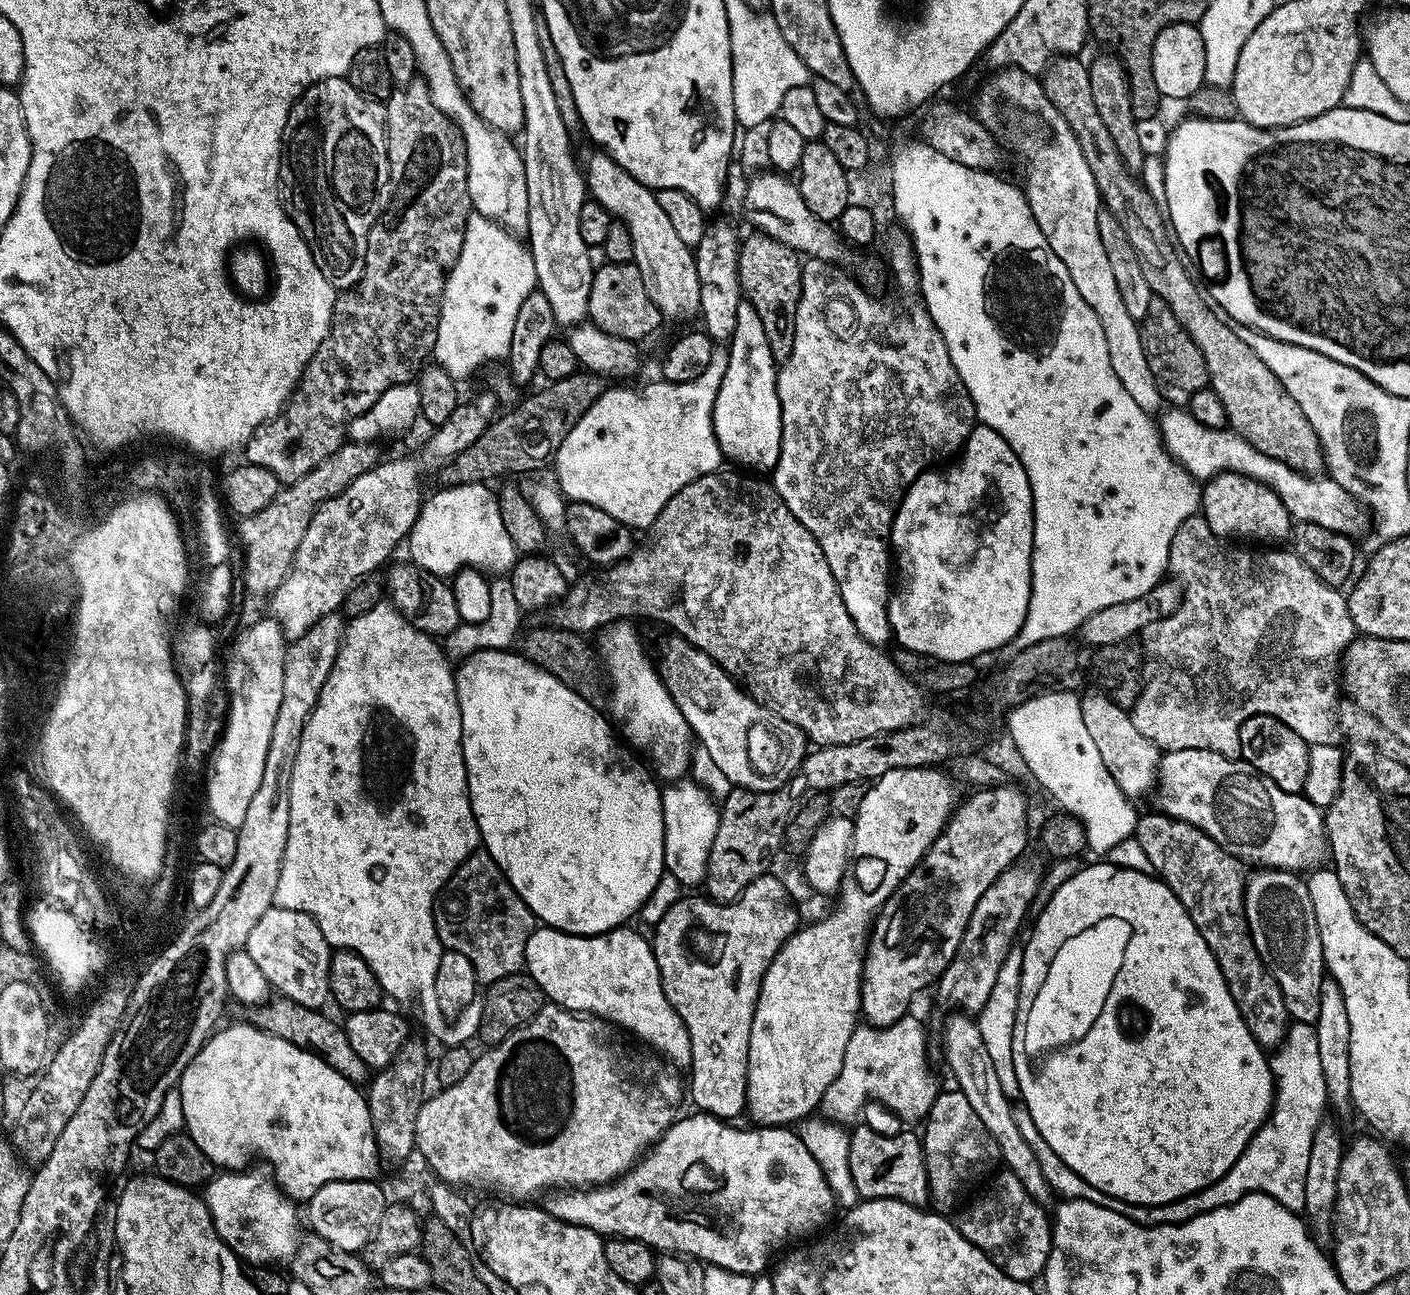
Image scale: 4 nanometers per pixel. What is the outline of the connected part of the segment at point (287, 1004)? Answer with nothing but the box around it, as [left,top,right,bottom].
[251,998,370,1086]

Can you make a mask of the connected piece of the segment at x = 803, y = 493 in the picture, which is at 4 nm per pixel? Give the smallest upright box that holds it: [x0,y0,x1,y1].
[771,234,976,645]

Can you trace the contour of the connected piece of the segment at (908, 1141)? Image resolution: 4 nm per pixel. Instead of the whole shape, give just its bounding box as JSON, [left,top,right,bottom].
[848,1128,929,1206]

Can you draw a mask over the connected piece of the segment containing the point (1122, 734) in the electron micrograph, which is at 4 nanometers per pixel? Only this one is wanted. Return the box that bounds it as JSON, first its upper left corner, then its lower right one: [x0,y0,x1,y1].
[1084,695,1161,798]

